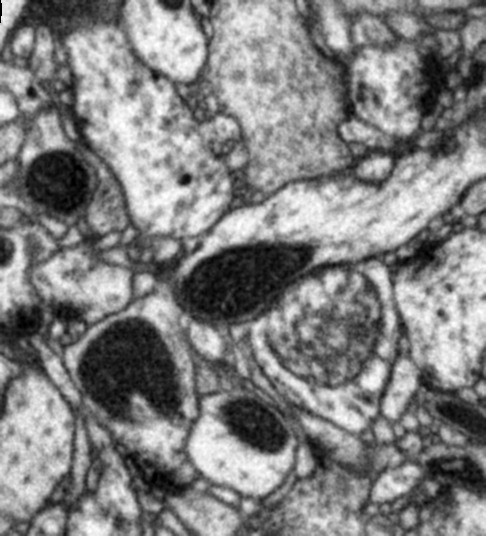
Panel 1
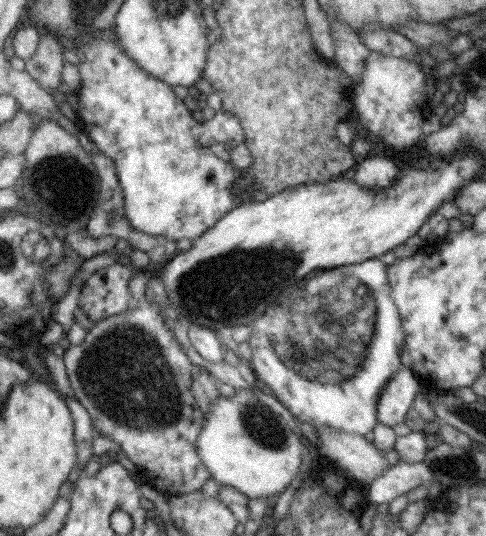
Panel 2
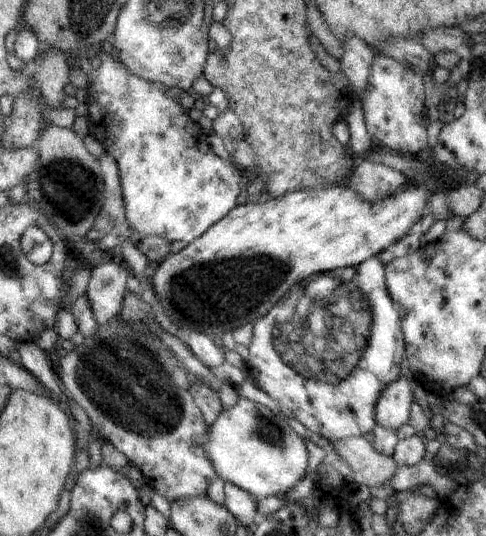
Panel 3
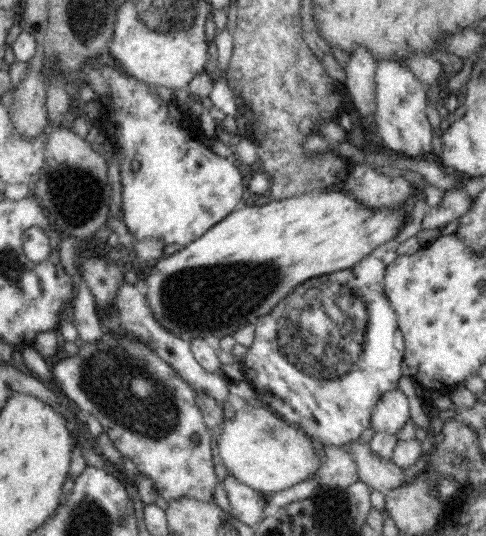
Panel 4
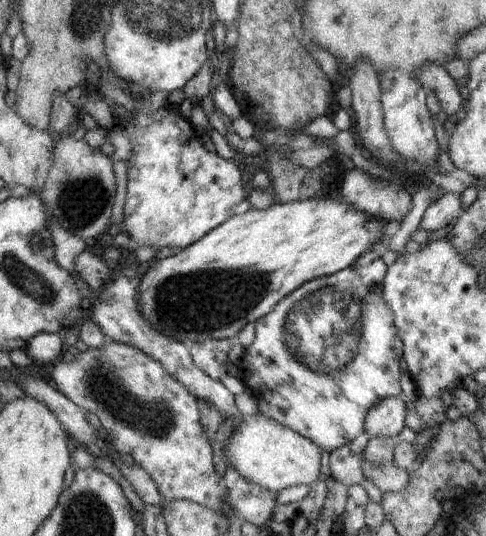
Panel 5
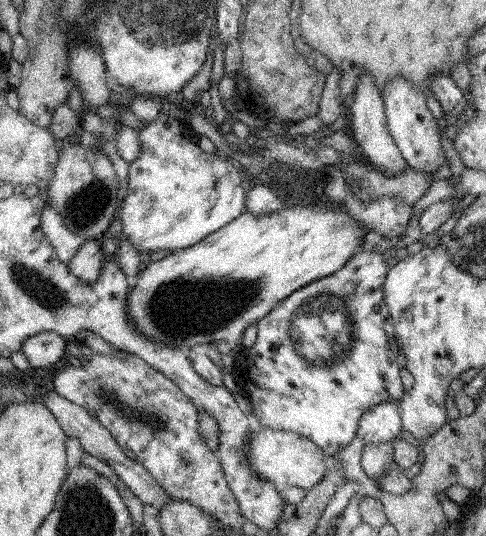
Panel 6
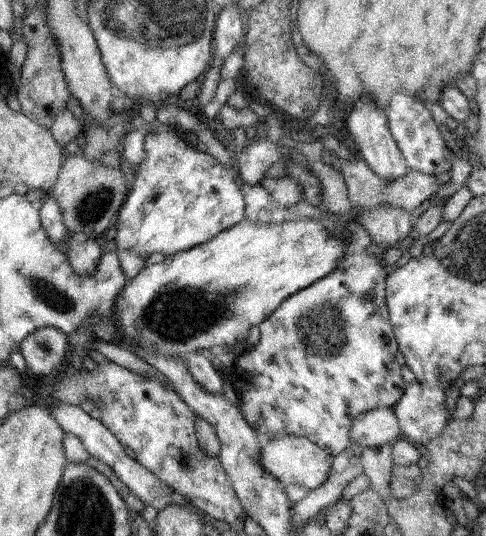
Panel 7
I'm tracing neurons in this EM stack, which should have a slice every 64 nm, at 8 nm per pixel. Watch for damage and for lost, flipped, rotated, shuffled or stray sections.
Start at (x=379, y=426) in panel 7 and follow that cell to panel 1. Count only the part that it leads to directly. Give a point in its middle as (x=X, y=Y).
(x=405, y=380)

